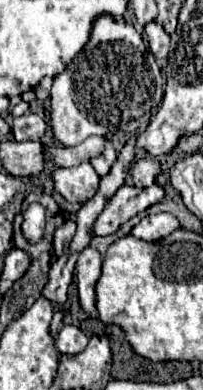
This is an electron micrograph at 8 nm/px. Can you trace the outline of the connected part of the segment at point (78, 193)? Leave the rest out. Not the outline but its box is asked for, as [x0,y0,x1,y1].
[53,161,99,203]

